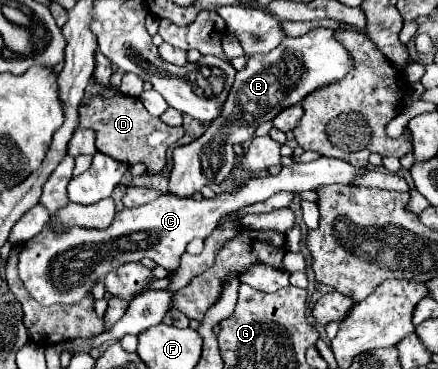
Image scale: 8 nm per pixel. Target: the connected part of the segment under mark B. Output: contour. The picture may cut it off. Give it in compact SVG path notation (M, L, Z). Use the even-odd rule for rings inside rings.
M315 27L301 37L285 37L271 53L251 55L247 59L245 69L237 71L233 91L227 97L227 103L223 105L221 117L209 125L203 137L195 139L189 145L181 145L173 151L173 171L169 179L169 185L171 185L169 193L179 195L179 197L191 197L195 191L199 191L201 187L209 183L221 183L235 165L235 153L233 153L235 143L245 143L247 139L255 135L257 125L261 125L263 121L273 121L285 107L293 107L301 103L309 93L341 81L351 69L353 69L353 59L349 51L343 47L339 39L335 39L335 29L325 29L325 27Z

